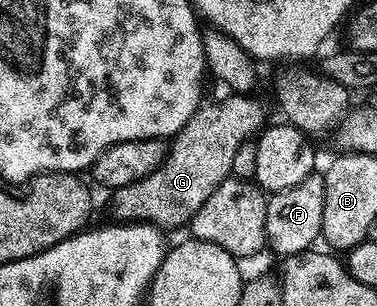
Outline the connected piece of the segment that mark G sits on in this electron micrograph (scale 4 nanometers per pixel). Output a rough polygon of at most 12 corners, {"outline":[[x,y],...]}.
{"outline":[[200,105],[157,169],[113,191],[116,223],[186,227],[232,177],[263,110]]}

